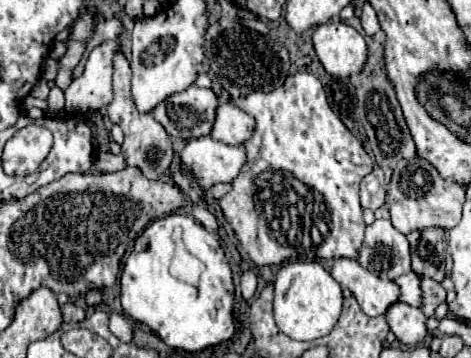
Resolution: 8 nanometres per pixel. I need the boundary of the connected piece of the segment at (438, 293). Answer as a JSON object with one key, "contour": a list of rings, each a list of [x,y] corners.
{"contour":[[[426,279],[426,287],[422,289],[422,295],[424,295],[422,311],[424,311],[426,317],[432,317],[436,305],[446,299],[446,291],[442,289],[442,285],[436,283],[436,281],[432,281],[432,279]]]}

